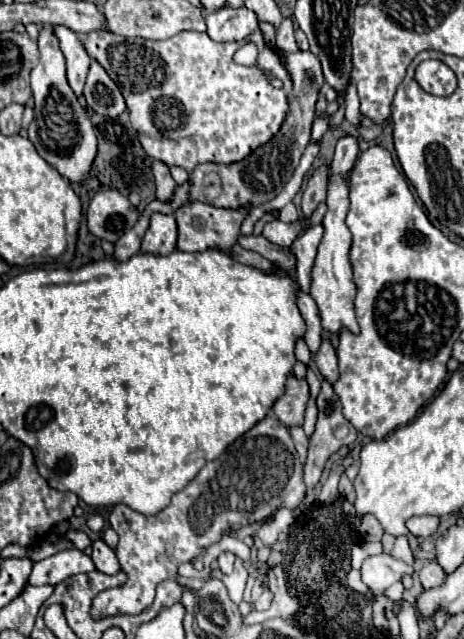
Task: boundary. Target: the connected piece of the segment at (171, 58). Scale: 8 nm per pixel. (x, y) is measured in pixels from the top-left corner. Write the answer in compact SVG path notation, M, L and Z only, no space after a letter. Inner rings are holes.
M101 29L91 31L83 45L121 87L143 151L151 159L169 167L183 167L191 173L199 163L235 163L245 159L251 151L273 139L289 113L287 97L293 83L281 63L281 55L265 43L259 29L247 41L253 41L259 49L257 63L251 67L233 61L235 51L243 43L217 43L207 33L197 31L183 31L165 41L145 41ZM157 57L159 79L155 79ZM265 73L283 81L283 89L275 89Z

